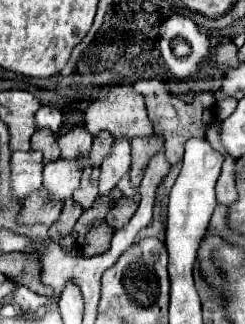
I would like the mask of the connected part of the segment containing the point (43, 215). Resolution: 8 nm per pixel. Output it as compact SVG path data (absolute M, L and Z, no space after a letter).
M39 189L33 193L33 197L27 197L23 201L23 209L17 217L19 225L33 227L33 225L53 225L59 219L63 203L49 203L45 199L45 191Z

